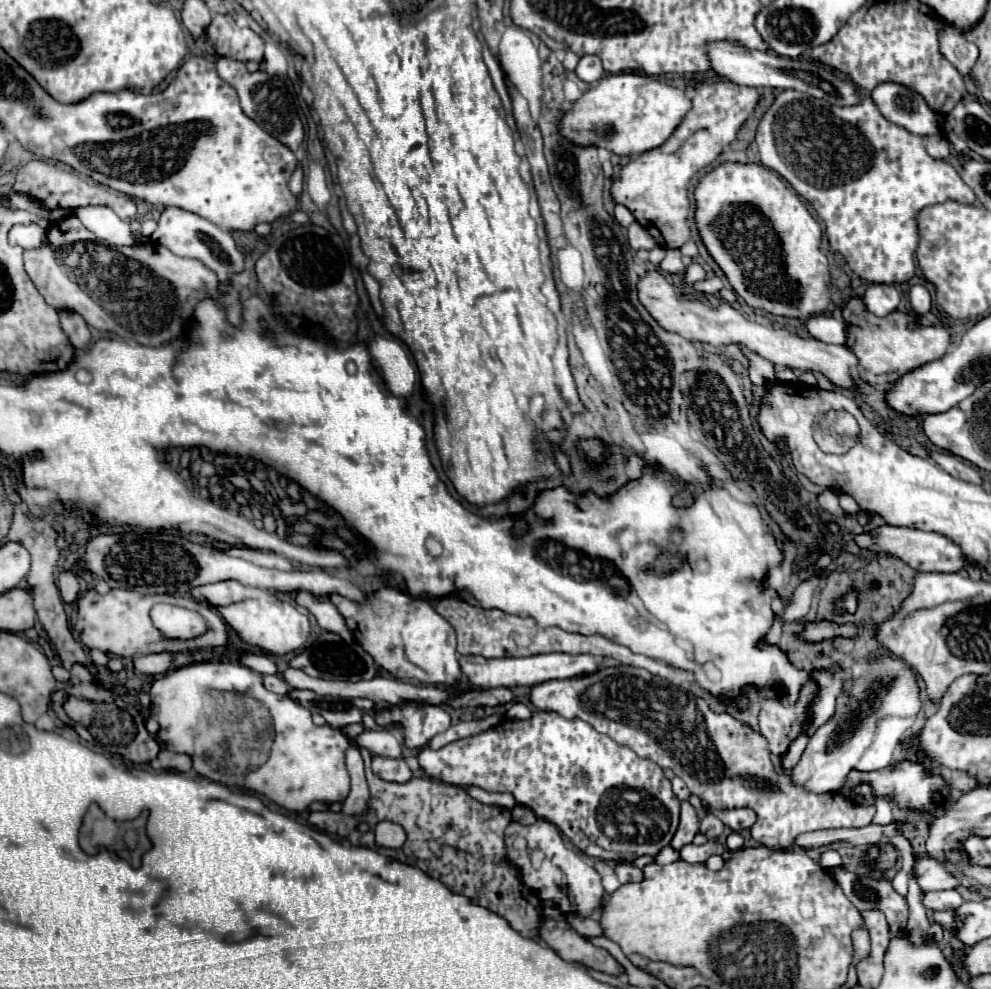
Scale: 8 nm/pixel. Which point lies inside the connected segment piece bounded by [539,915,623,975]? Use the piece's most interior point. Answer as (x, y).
(569, 945)

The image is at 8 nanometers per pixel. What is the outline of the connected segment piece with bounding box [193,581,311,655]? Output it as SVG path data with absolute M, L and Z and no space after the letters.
M219 581L219 583L213 583L213 585L195 587L193 597L197 601L209 601L217 609L235 605L233 621L227 621L227 625L233 631L237 631L237 635L243 641L247 641L247 643L251 643L255 647L261 647L261 649L265 649L269 653L275 653L275 655L285 655L285 653L301 649L303 643L307 641L309 633L311 633L309 617L299 613L291 603L277 599L269 591L245 587L245 585L237 583L237 581Z

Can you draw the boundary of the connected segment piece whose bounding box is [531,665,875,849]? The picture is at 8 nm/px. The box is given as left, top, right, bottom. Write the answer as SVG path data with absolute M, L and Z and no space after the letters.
M603 667L595 673L547 681L531 689L531 703L541 711L555 711L565 719L581 719L593 725L599 733L611 737L613 741L633 749L639 757L655 761L659 767L671 769L677 777L685 781L689 791L701 801L709 803L711 809L735 809L751 807L759 821L751 827L751 835L765 847L787 849L793 845L795 837L805 831L817 829L841 829L841 827L865 827L873 821L875 805L855 805L841 793L811 793L803 785L793 783L791 771L777 769L771 761L767 739L751 729L747 723L735 719L729 713L715 713L705 699L697 697L691 689L673 685L663 677L651 675L637 667Z

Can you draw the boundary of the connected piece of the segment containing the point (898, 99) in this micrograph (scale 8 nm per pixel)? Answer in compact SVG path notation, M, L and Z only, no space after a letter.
M881 83L873 89L871 99L879 113L893 125L899 125L915 135L941 133L939 115L931 111L915 91L897 83Z

